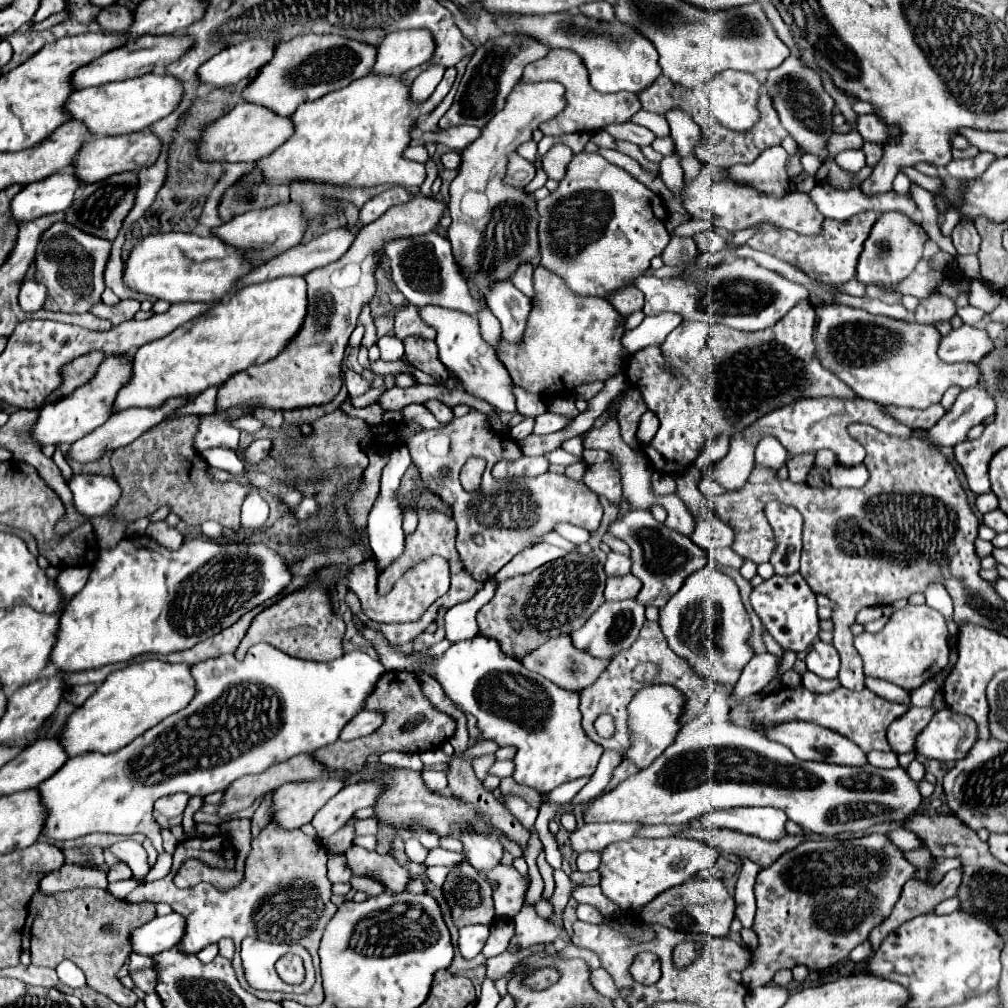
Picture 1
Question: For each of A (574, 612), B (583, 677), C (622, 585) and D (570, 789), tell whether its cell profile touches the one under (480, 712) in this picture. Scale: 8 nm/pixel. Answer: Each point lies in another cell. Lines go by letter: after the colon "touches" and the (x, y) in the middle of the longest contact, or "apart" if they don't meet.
A: touches (500, 646)
B: touches (547, 678)
C: apart
D: touches (565, 782)

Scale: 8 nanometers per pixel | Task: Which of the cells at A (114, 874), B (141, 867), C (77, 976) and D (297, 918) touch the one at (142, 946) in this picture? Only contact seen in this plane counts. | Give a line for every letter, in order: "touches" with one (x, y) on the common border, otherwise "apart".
A: apart
B: apart
C: apart
D: touches (185, 928)

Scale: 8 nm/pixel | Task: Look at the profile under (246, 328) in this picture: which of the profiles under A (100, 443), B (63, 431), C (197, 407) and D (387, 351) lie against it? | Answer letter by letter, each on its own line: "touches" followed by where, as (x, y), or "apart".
A: touches (154, 406)
B: touches (126, 383)
C: touches (205, 390)
D: apart

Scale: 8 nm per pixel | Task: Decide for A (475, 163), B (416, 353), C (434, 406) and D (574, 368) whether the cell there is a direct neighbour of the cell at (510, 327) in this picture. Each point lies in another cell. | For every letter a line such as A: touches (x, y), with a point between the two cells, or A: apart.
A: touches (493, 284)
B: apart
C: apart
D: touches (524, 327)

